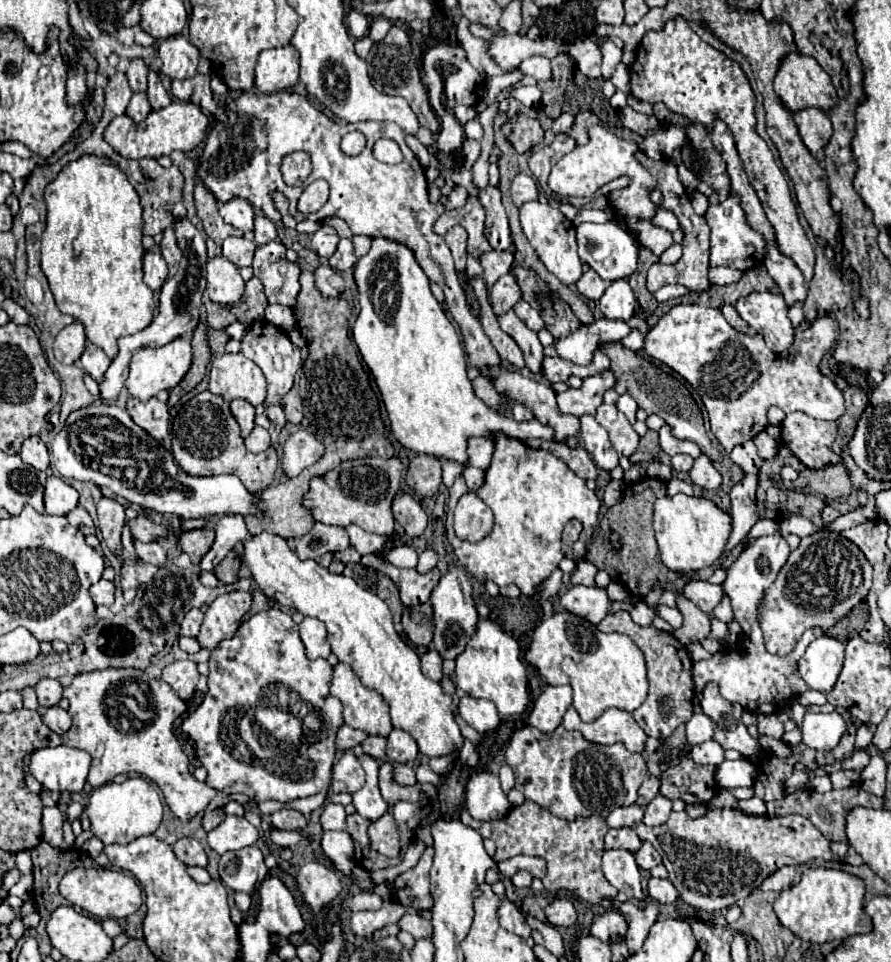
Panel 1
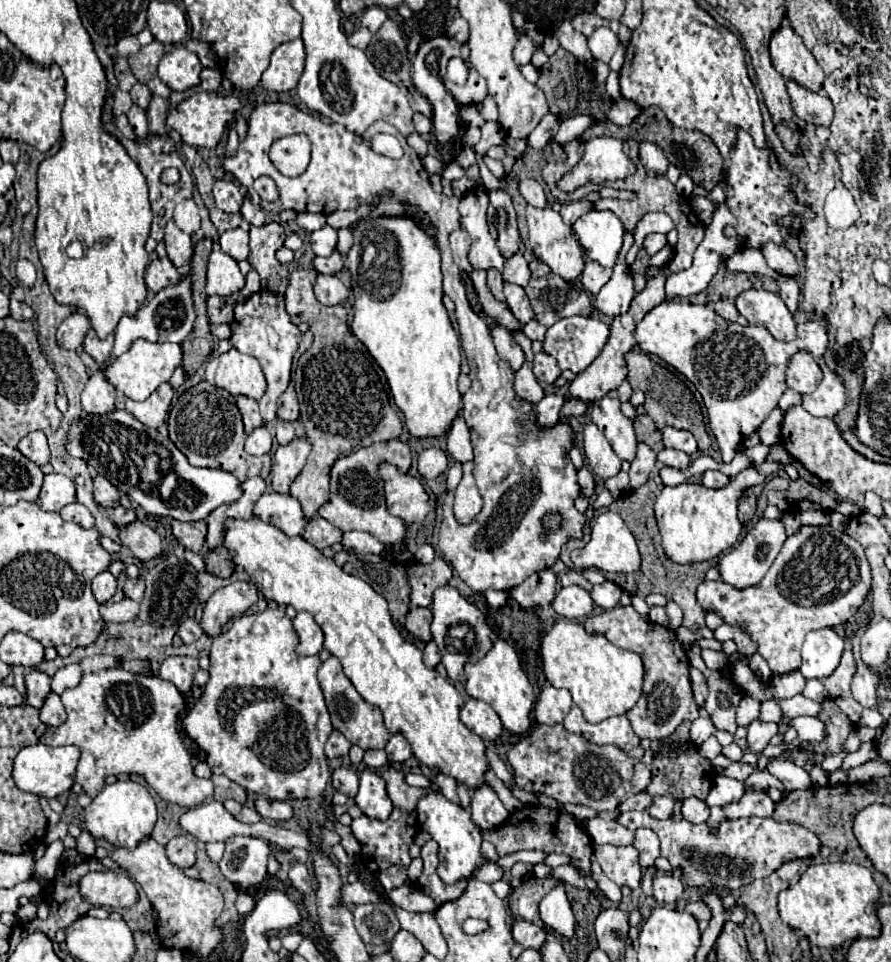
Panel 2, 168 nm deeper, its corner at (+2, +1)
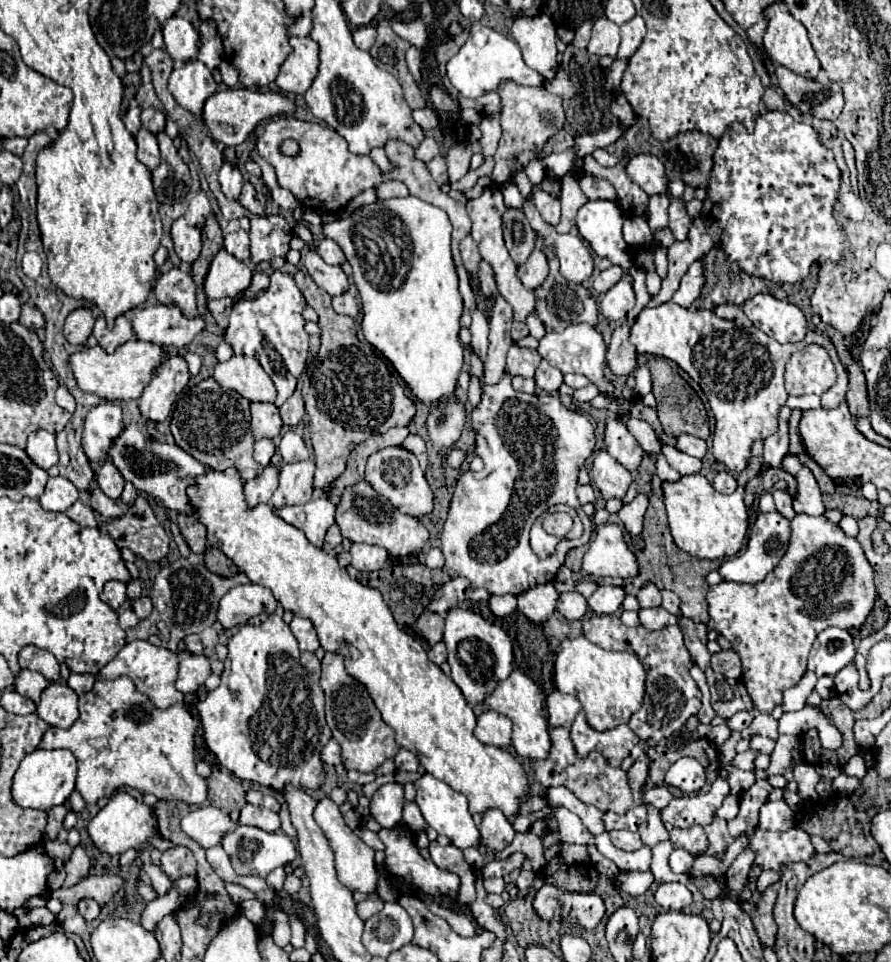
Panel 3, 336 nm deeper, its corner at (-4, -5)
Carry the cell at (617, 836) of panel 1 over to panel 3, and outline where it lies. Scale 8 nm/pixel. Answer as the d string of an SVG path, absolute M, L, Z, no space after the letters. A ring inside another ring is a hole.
M610 831L612 843L624 851L636 851L642 847L640 835L636 831Z

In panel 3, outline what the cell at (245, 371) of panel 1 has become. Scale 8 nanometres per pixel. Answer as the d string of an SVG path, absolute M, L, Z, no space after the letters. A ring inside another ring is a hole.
M232 357L214 367L214 379L224 387L238 391L248 401L268 401L276 397L276 387L254 357Z

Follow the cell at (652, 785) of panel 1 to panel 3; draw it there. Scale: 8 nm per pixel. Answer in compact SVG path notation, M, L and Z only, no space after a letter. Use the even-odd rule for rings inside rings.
M636 759L634 765L628 769L628 783L636 795L644 789L646 779L648 779L648 763L646 759Z

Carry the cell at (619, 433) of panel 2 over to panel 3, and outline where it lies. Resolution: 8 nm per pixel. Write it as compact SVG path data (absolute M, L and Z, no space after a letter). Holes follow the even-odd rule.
M616 417L606 421L604 441L606 441L606 451L618 463L622 463L628 471L634 473L640 467L644 451L642 451L640 443L630 435L630 431L626 429L626 425L620 423Z

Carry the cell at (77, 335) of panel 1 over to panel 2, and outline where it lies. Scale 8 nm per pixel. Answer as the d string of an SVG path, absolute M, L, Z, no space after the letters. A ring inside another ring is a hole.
M72 313L58 327L58 333L56 333L58 345L62 349L76 351L78 347L82 347L82 341L84 341L84 335L86 335L88 329L90 329L88 317L82 315L82 313Z

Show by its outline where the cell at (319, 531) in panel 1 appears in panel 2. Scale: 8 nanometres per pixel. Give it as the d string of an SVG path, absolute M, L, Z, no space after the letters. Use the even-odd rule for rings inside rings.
M314 517L314 519L310 519L310 523L306 525L306 529L304 529L304 533L302 533L302 537L308 541L308 543L312 543L316 549L324 549L324 547L330 547L330 545L334 545L334 543L340 543L342 541L342 531L340 529L336 529L332 523L328 523L326 519L322 519L322 517Z

